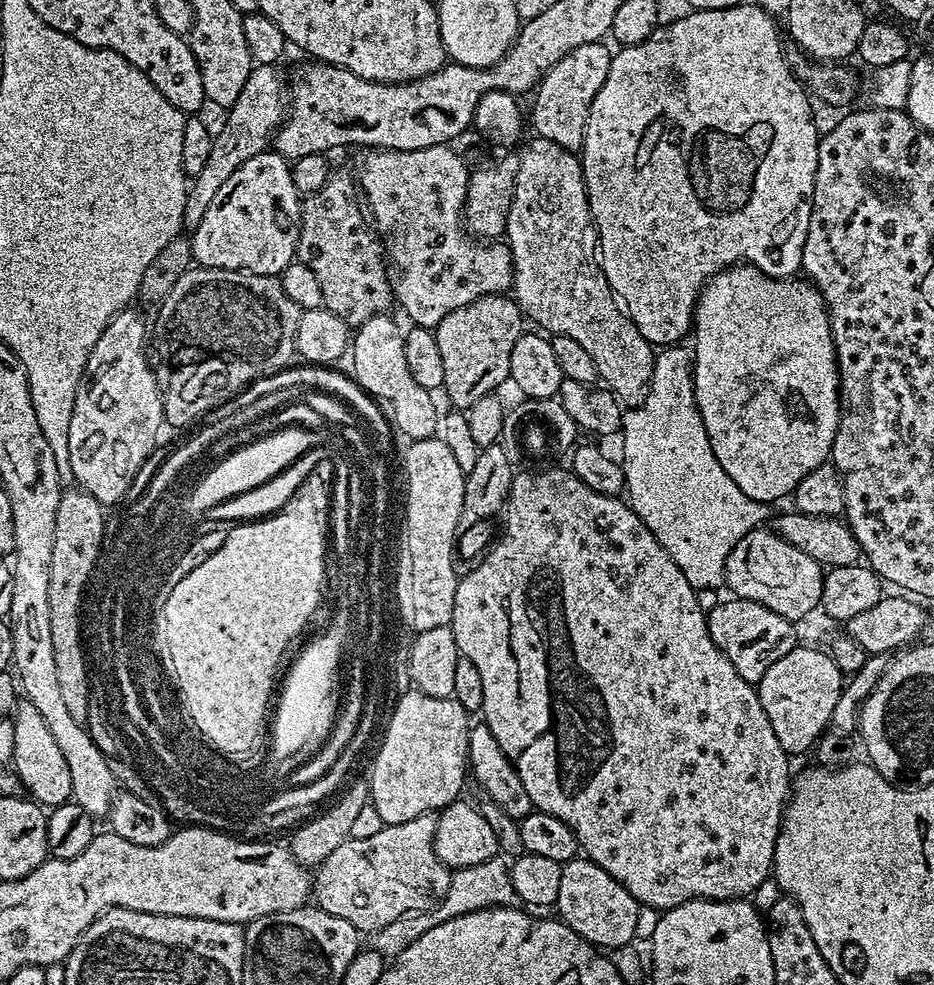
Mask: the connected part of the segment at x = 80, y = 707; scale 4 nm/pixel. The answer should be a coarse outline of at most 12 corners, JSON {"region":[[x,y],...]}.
{"region":[[65,491],[54,518],[50,635],[62,699],[88,718],[84,589],[105,505]]}

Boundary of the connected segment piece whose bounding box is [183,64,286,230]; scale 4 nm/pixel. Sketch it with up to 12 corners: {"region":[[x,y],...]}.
{"region":[[256,64],[191,181],[195,230],[218,186],[265,151],[286,116],[276,64]]}

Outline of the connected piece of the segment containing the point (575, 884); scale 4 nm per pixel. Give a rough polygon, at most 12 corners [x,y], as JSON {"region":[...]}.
{"region":[[593,860],[561,864],[559,919],[601,950],[636,940],[641,904]]}

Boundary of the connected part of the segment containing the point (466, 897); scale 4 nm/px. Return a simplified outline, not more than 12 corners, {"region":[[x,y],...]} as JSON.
{"region":[[499,855],[452,872],[428,912],[371,933],[371,951],[395,958],[426,930],[479,908],[517,903]]}

